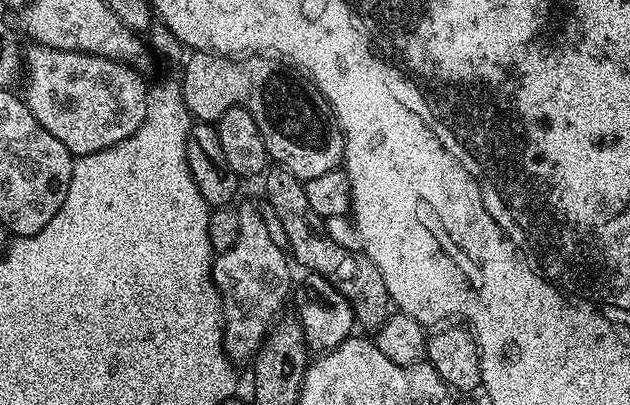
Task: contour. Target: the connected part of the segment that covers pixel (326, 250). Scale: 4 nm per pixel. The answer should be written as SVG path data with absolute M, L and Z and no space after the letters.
M272 165L267 168L262 182L264 191L268 194L267 203L274 207L274 212L278 213L278 218L286 229L291 258L295 262L297 259L302 266L309 267L307 269L309 272L325 277L336 277L343 269L344 262L350 259L350 252L329 237L325 220L321 219L318 213L314 213L314 209L310 209L310 201L306 201L302 180L294 177L294 173L290 173L285 167Z

